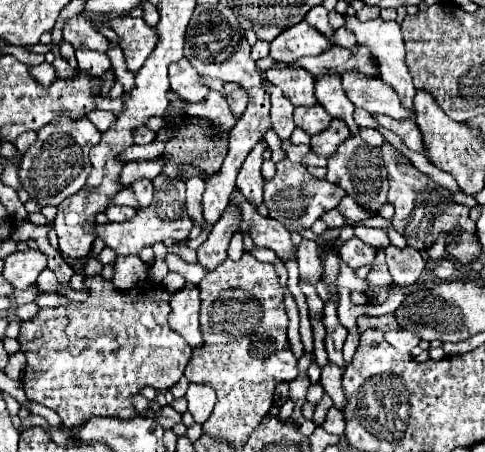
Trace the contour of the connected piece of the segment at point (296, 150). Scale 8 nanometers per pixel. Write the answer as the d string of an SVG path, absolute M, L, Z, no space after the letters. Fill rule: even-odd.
M282 140L280 142L280 146L282 146L282 150L286 152L286 156L292 160L292 162L302 162L302 158L310 152L310 146L306 146L306 144L292 144L290 140Z

